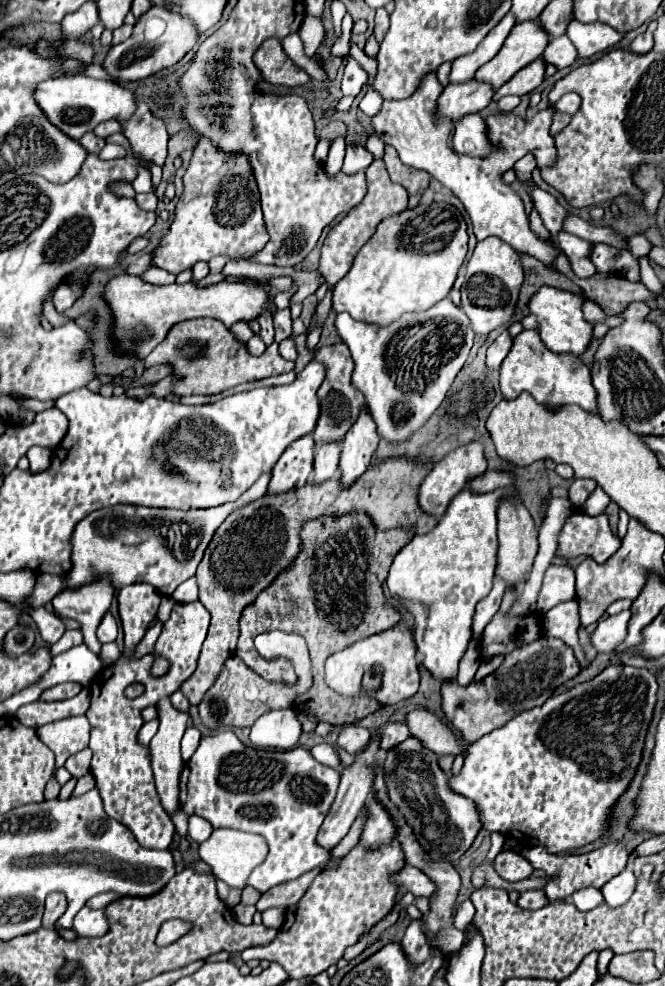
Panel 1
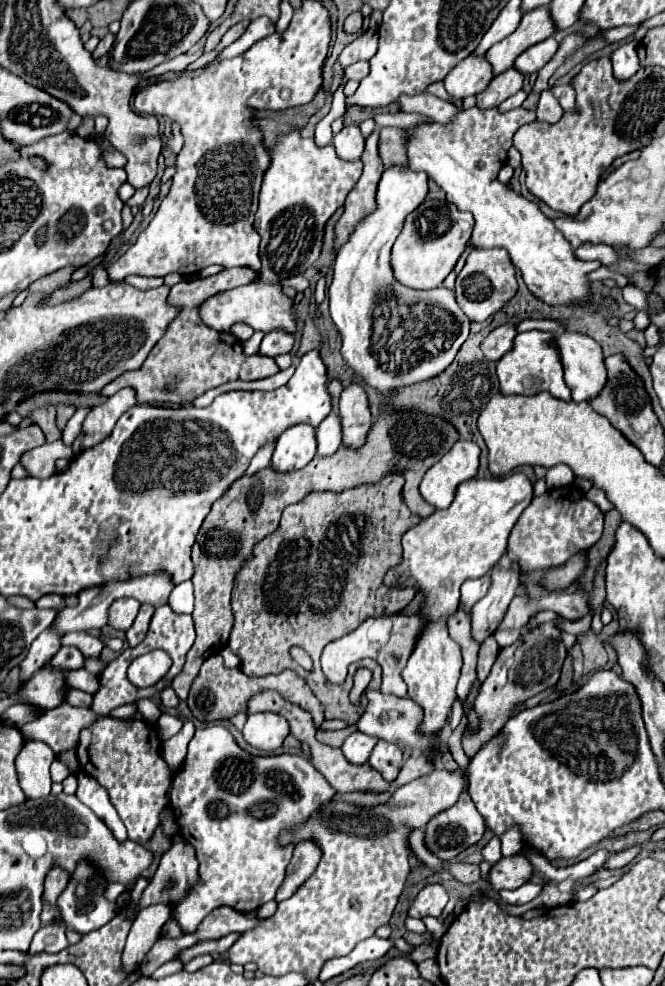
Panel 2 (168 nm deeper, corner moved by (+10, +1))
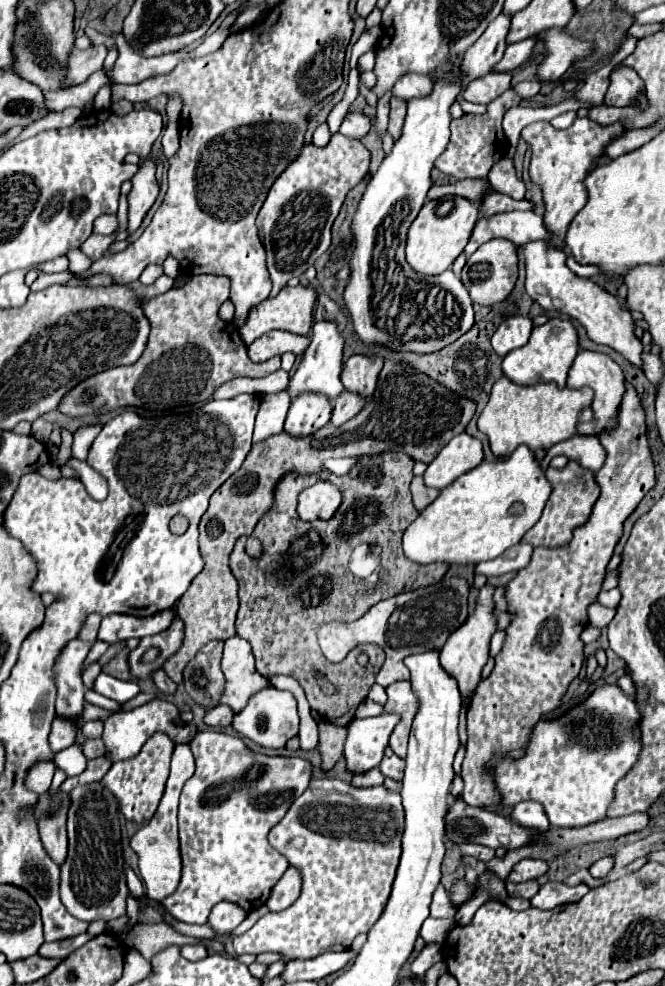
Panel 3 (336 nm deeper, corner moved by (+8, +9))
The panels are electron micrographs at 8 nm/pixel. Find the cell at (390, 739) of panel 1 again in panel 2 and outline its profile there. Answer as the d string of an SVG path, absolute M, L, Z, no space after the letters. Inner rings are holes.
M378 740L378 744L372 750L372 756L368 760L368 764L374 770L378 770L386 782L392 782L398 776L402 762L404 762L404 758L402 758L400 748L386 740Z

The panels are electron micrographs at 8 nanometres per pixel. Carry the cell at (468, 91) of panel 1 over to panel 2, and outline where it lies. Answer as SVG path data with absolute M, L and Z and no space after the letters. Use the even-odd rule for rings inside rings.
M470 54L470 58L464 58L444 80L444 88L454 98L466 98L476 96L478 92L486 90L490 80L494 78L492 66L486 60L486 56Z

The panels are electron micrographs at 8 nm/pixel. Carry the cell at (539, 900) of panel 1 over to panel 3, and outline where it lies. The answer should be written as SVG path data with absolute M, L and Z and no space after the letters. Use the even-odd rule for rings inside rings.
M528 880L524 884L506 884L506 890L510 896L520 896L520 898L532 898L538 892L540 884L536 880Z

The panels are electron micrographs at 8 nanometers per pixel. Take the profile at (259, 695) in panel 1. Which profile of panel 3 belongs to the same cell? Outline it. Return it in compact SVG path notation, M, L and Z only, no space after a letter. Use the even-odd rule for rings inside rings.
M208 642L184 668L184 686L198 706L212 708L224 692L224 674L220 670L222 642Z

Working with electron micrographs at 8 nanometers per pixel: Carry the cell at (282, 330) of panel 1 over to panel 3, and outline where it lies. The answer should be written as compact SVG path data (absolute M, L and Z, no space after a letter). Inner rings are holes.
M274 330L254 340L248 346L248 356L252 358L252 362L264 362L272 356L282 356L284 352L294 352L298 356L298 354L304 354L304 350L308 348L308 342L310 338L306 336Z

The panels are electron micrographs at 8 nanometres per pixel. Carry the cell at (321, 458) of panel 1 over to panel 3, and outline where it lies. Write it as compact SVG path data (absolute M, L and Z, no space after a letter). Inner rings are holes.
M342 392L340 398L334 402L334 410L332 410L330 424L332 426L342 426L350 418L354 418L362 408L364 408L364 400L358 394Z

